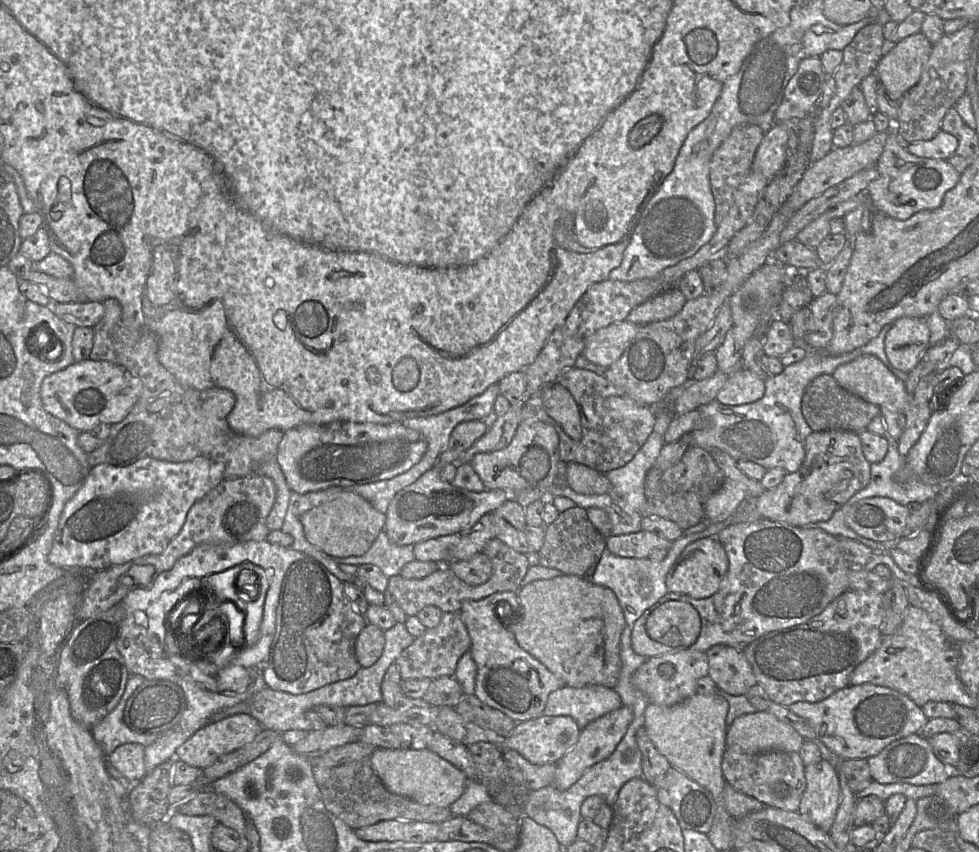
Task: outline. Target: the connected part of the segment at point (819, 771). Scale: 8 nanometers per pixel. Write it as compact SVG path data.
M825 759L805 767L806 789L798 813L826 833L835 821L840 804L840 784L837 771Z

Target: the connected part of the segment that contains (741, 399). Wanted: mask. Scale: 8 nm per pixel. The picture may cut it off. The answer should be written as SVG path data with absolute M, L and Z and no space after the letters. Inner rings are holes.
M746 368L735 370L717 394L717 400L726 405L742 405L760 400L765 394L765 380Z

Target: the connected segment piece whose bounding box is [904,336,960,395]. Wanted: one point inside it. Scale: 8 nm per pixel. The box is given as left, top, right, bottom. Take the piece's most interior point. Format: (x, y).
(936, 357)

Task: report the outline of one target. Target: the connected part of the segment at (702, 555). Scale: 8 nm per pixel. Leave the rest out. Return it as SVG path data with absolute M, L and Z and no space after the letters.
M705 537L685 547L666 575L668 592L704 599L715 594L728 570L726 552L716 537Z

